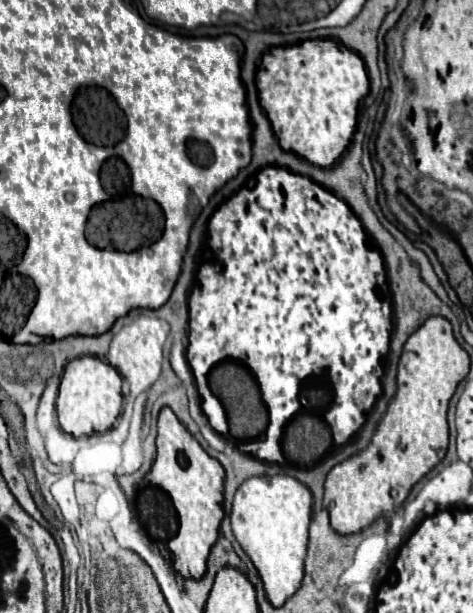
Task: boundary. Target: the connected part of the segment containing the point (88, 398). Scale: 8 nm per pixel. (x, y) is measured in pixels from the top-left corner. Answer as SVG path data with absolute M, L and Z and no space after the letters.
M95 356L77 358L69 362L69 366L65 366L57 398L57 416L61 428L67 434L79 438L109 430L115 424L117 416L121 414L121 406L123 406L121 376L117 374L117 370L113 370L113 366Z

